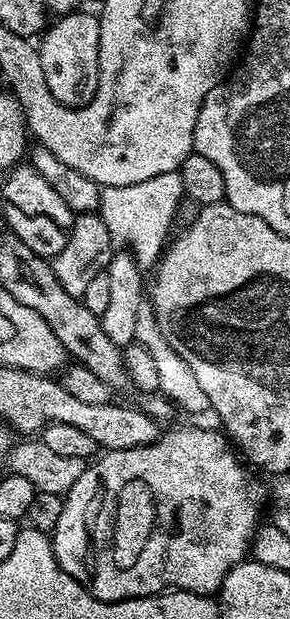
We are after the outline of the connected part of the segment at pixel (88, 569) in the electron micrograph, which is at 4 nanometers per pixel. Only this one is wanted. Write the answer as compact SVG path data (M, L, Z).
M192 424L172 428L169 432L167 429L153 444L134 446L130 450L105 451L97 455L85 467L82 478L78 478L78 482L74 482L74 486L64 496L62 518L58 518L58 526L50 534L58 566L62 566L62 570L66 570L70 578L77 580L80 585L87 588L88 593L99 600L136 600L139 596L158 596L169 590L193 592L199 596L212 596L219 593L226 574L230 574L232 567L241 564L249 555L260 520L258 519L260 503L264 500L264 492L260 489L258 481L248 477L247 471L249 472L249 469L242 463L237 449L233 447L229 437L223 431L195 428Z

